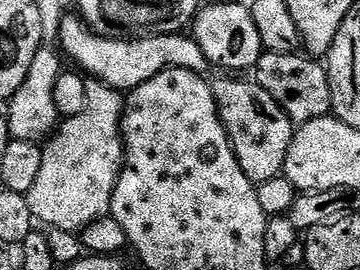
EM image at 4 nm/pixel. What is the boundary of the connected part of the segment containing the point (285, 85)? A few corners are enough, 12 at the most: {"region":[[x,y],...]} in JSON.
{"region":[[261,53],[254,80],[299,127],[332,113],[327,68]]}

